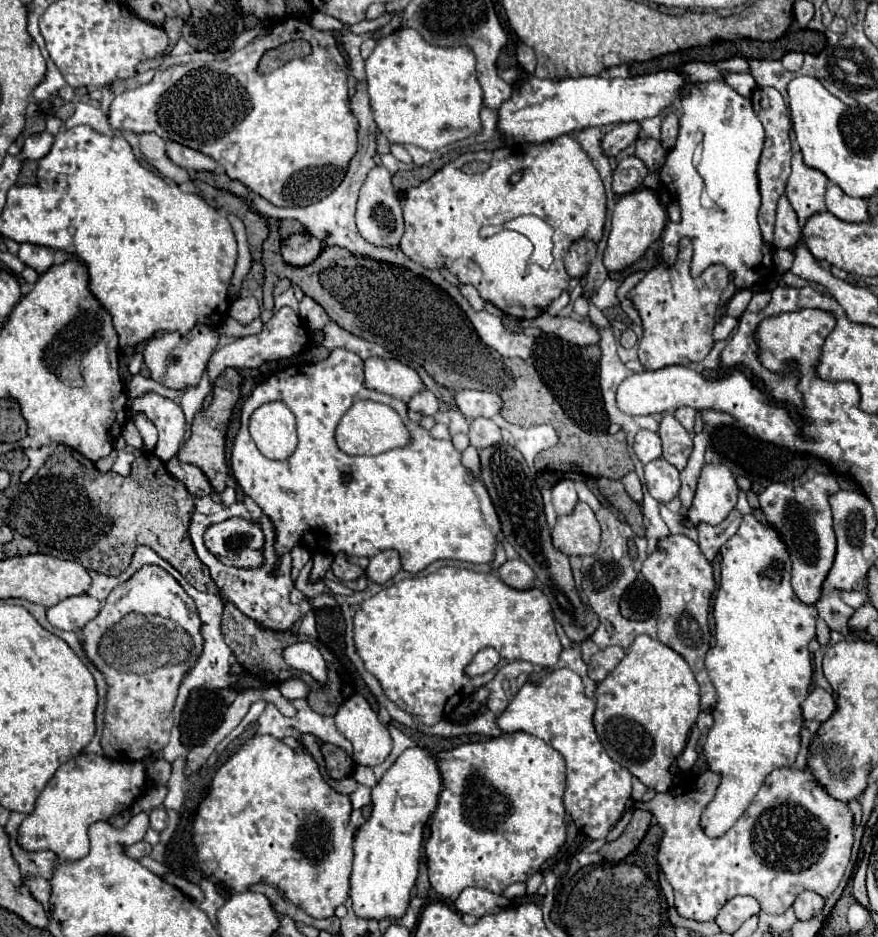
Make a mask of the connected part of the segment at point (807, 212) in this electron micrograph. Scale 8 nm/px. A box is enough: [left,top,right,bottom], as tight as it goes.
[787,152,829,226]

